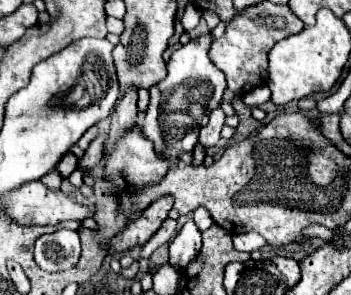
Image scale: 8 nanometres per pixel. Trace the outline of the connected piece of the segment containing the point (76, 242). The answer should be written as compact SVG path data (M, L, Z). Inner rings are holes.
M58 230L36 240L34 260L44 272L62 272L76 266L80 258L80 236L74 230Z

